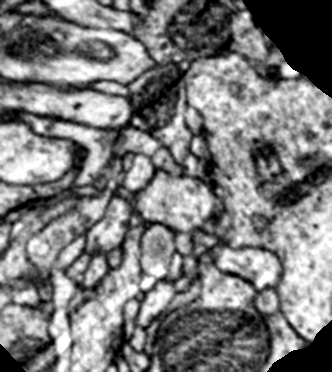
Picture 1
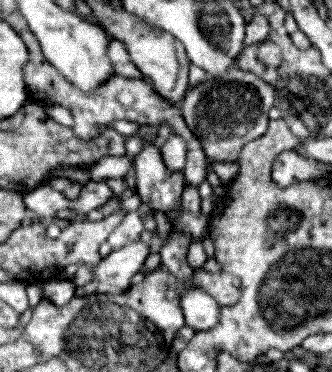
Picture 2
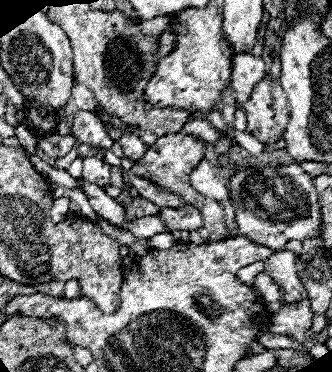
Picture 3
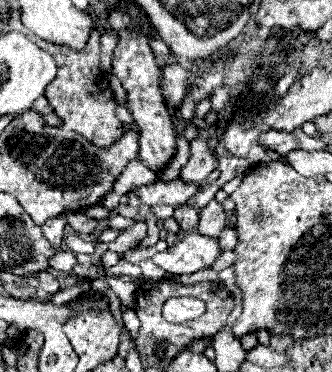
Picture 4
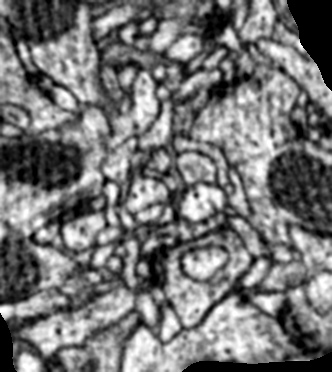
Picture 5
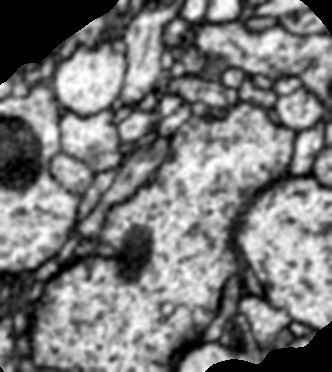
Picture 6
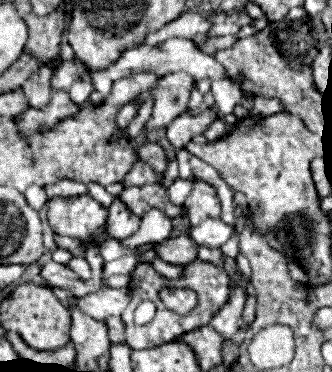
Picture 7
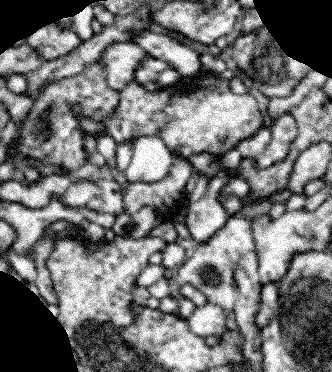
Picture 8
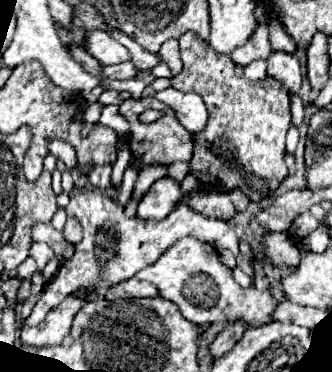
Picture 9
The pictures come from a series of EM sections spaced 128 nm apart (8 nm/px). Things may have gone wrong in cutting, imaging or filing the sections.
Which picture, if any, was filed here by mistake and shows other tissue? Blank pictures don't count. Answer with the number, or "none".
6

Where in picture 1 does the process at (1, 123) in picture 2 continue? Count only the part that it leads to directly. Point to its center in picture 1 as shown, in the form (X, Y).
(2, 233)

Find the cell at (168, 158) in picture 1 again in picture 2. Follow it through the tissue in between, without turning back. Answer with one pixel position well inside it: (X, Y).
(191, 201)

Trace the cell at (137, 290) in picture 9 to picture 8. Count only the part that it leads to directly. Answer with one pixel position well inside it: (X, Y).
(266, 305)

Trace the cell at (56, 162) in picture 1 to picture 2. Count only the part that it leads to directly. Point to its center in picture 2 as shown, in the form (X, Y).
(79, 50)

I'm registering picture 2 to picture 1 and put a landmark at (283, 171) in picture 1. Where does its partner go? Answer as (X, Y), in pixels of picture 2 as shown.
(280, 257)

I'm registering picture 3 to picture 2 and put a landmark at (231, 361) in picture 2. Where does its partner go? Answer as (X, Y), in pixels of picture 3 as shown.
(56, 337)

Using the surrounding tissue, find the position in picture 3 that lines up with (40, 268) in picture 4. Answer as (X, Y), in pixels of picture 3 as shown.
(31, 120)

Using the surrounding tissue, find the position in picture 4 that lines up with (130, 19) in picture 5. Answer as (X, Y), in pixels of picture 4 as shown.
(202, 57)

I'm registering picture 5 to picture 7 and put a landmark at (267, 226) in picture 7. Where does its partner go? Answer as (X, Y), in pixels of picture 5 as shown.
(267, 184)

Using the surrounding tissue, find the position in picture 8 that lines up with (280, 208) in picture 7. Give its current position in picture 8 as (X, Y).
(64, 249)

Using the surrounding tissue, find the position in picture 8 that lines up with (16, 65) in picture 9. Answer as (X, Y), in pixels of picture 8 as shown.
(39, 275)

